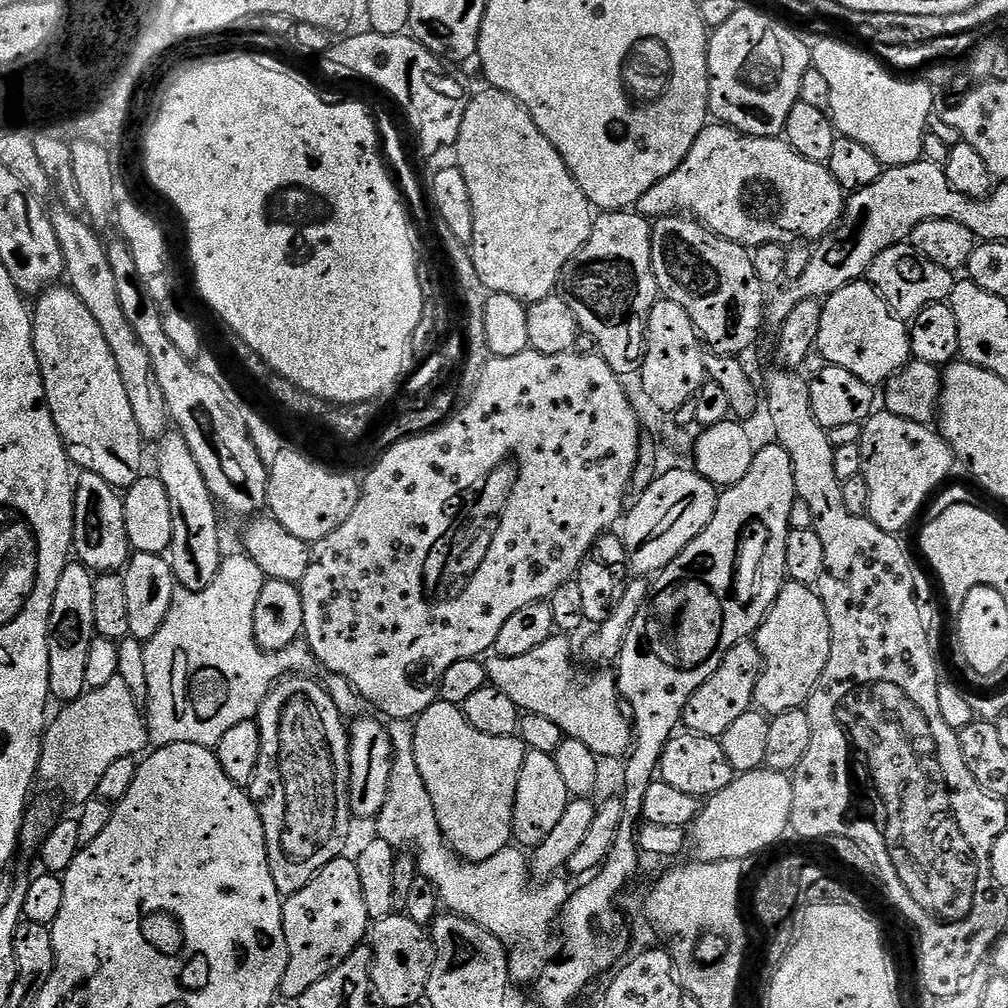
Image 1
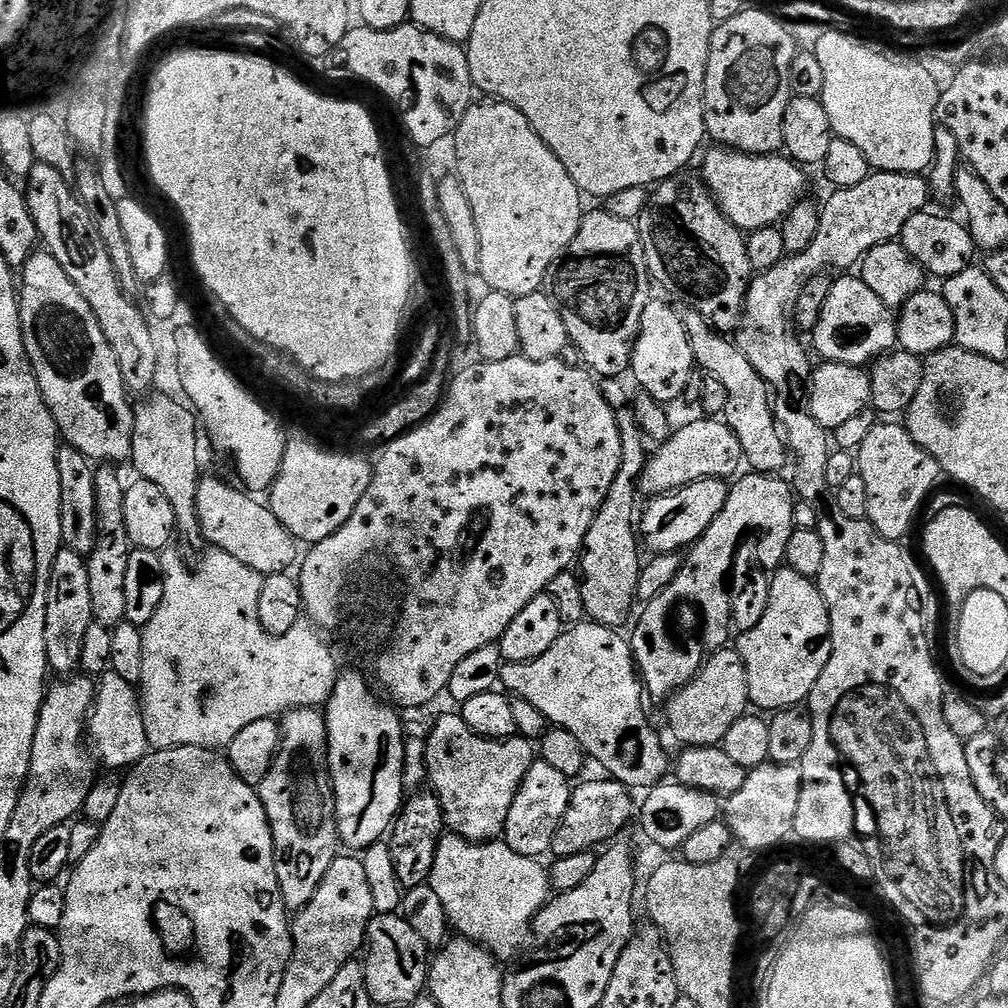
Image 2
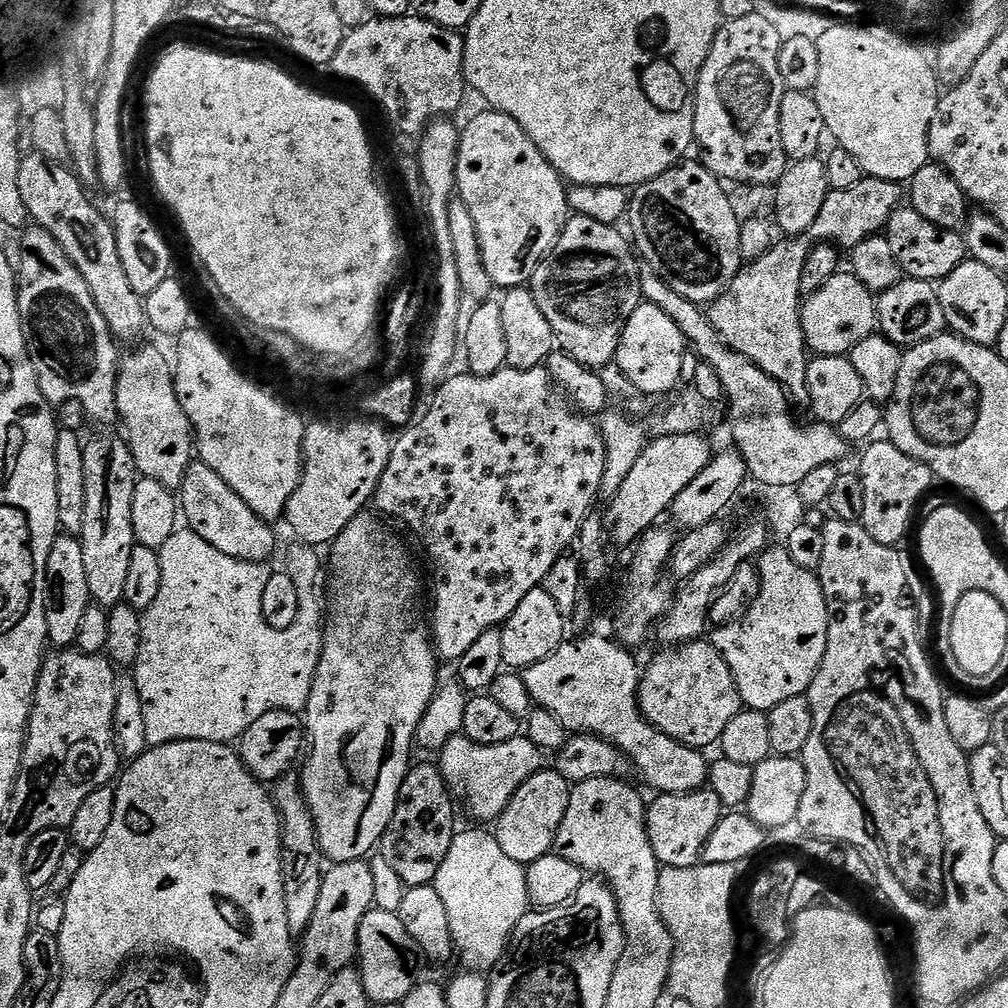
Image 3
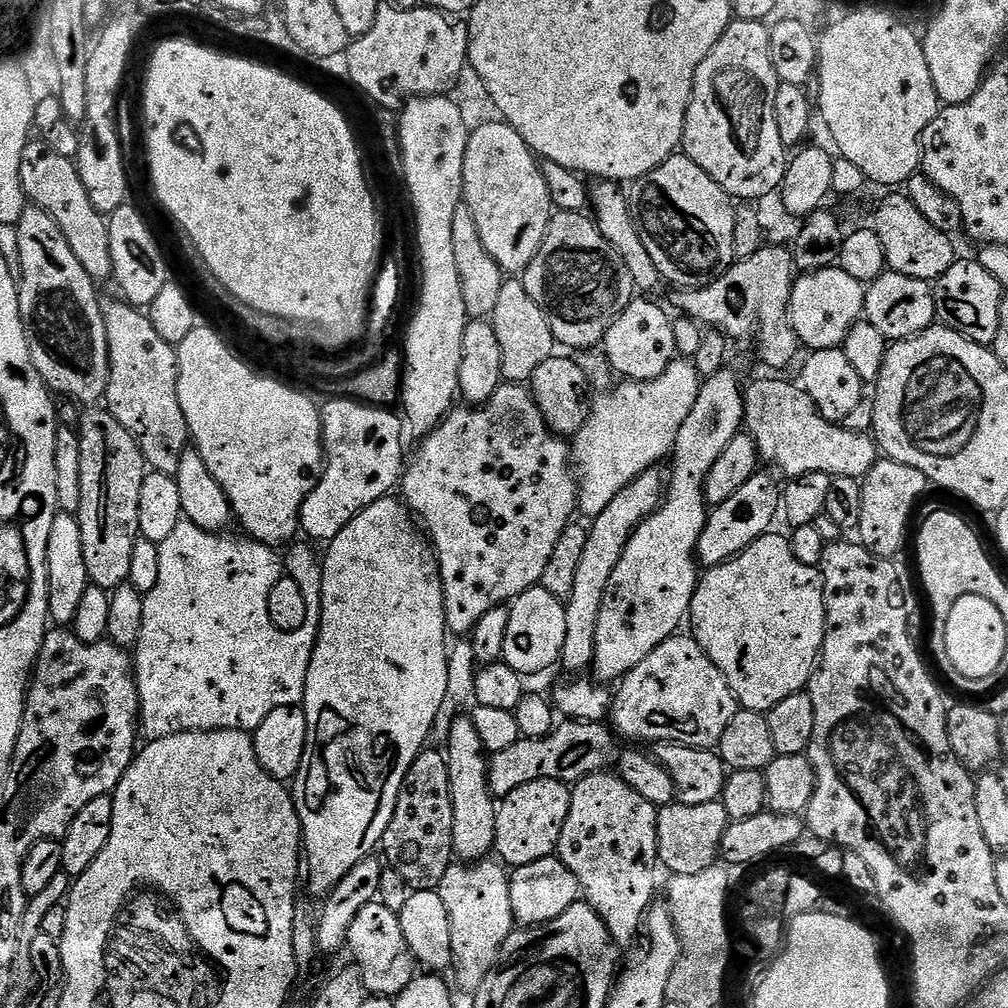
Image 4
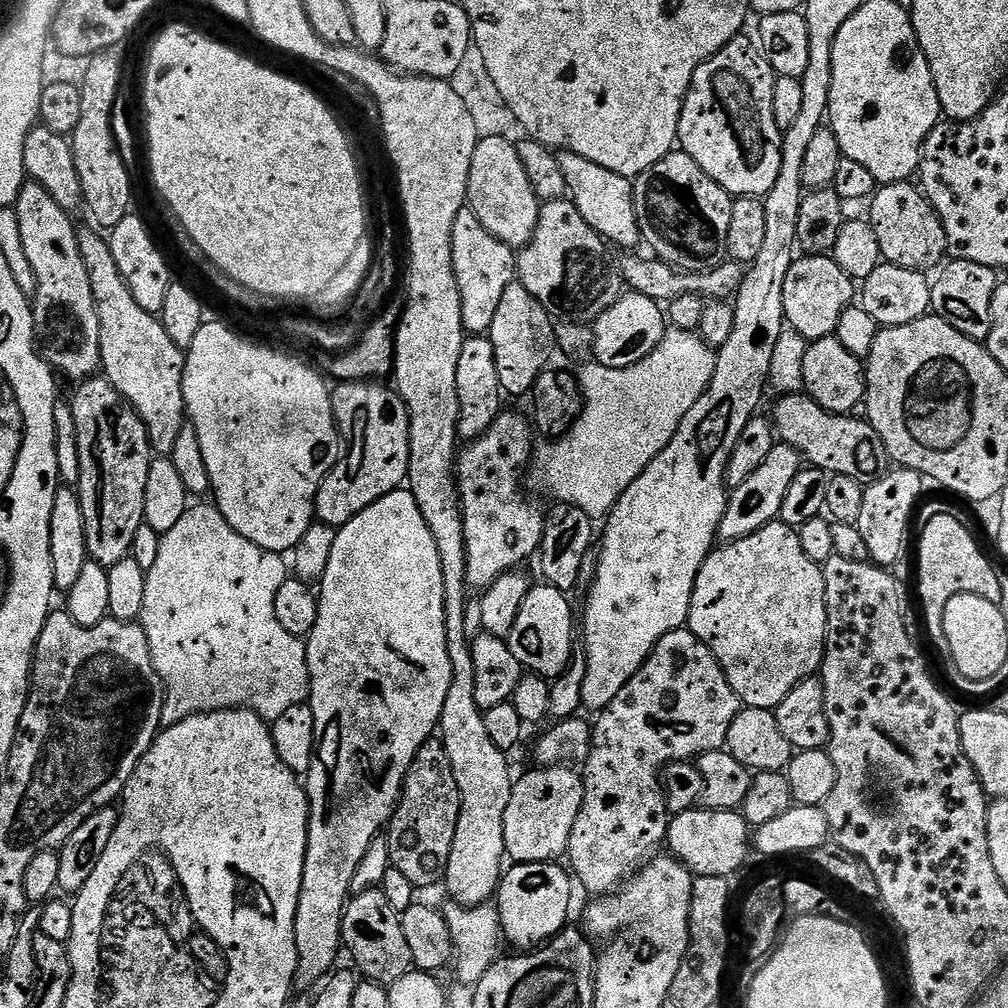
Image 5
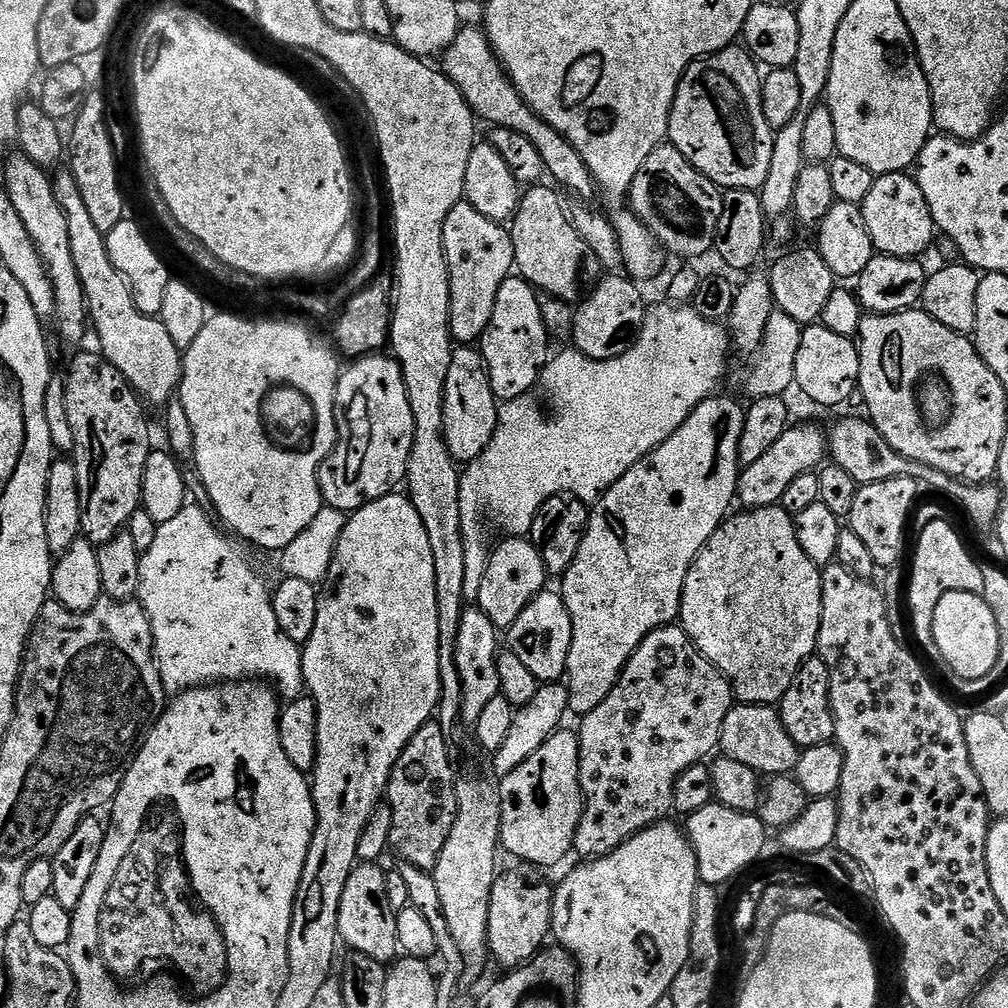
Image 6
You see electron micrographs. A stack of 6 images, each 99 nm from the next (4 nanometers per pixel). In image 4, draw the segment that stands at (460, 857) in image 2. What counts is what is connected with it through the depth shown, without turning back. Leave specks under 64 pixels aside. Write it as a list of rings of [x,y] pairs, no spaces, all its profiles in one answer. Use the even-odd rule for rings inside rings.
[[[485,858],[475,862],[454,862],[446,874],[442,874],[438,891],[450,914],[451,971],[456,972],[455,987],[468,994],[476,993],[482,982],[486,982],[486,974],[497,967],[502,946],[516,924],[510,906],[510,876],[504,871],[503,863]]]

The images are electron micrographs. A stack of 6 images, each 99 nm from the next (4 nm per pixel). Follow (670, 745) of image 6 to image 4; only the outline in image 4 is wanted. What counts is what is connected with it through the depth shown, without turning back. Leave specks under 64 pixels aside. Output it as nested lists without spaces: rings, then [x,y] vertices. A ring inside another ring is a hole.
[[[684,635],[659,644],[619,681],[620,689],[615,689],[612,697],[610,724],[621,737],[711,749],[726,734],[726,726],[738,710],[736,696],[700,643]],[[608,770],[582,778],[571,794],[570,814],[556,847],[558,859],[578,878],[587,903],[604,919],[612,936],[641,935],[656,896],[658,809]]]

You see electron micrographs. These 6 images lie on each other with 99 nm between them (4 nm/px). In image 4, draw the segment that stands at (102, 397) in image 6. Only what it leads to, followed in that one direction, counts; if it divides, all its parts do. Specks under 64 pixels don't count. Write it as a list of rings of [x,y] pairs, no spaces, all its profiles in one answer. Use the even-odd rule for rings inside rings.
[[[100,406],[85,412],[88,413],[78,423],[82,446],[82,506],[78,513],[82,530],[82,558],[86,558],[86,574],[95,587],[115,590],[128,583],[130,557],[134,554],[137,540],[141,539],[138,494],[142,494],[146,461],[130,430],[126,430],[126,426],[122,426],[122,422],[118,422],[118,418],[114,418],[111,412]]]

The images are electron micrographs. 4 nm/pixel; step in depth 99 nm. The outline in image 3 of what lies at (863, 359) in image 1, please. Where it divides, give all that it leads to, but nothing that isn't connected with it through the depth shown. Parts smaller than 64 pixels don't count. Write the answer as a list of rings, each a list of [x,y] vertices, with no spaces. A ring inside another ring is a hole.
[[[841,270],[803,301],[800,321],[805,345],[816,356],[848,356],[862,338],[870,338],[877,331],[876,296],[851,271]]]

